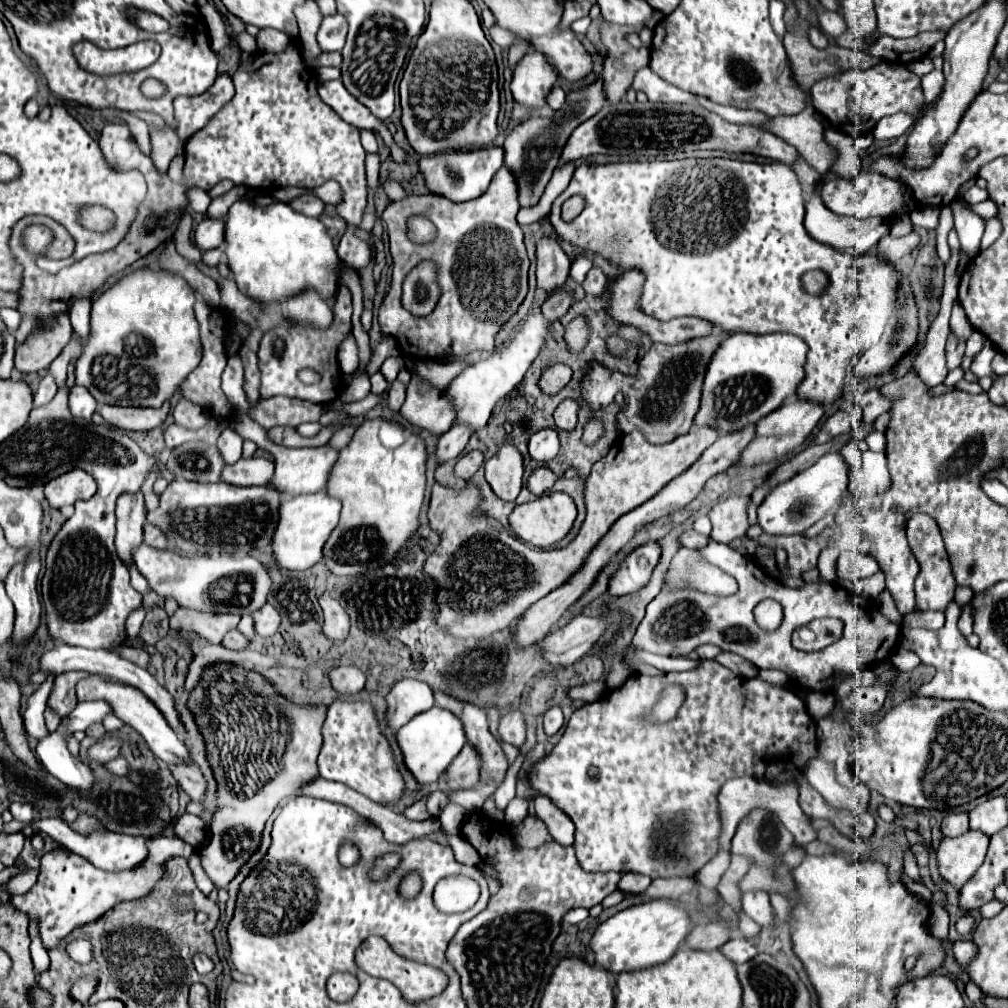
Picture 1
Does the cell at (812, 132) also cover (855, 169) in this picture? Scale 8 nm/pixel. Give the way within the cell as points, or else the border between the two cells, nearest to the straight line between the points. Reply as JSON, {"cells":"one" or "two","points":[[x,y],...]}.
{"cells":"two","points":[[825,129],[824,136],[826,137],[826,142],[838,151],[838,159],[834,162],[831,171]]}

